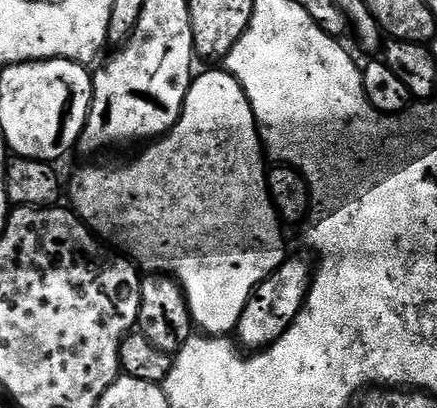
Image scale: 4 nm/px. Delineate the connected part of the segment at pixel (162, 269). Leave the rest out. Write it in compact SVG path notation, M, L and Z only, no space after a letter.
M225 69L206 71L195 74L190 80L188 97L184 101L182 116L176 125L166 135L151 142L147 151L142 151L131 163L122 163L119 167L82 167L70 179L70 203L75 215L93 231L103 243L117 249L131 263L137 265L143 272L169 275L182 286L186 294L186 304L190 310L193 326L199 332L215 337L226 337L237 328L240 313L244 313L244 305L248 305L248 297L282 262L288 258L286 243L282 240L283 224L278 218L278 211L270 200L270 190L266 184L268 174L268 159L264 154L262 138L258 135L258 122L252 113L252 105L236 77L232 77Z

